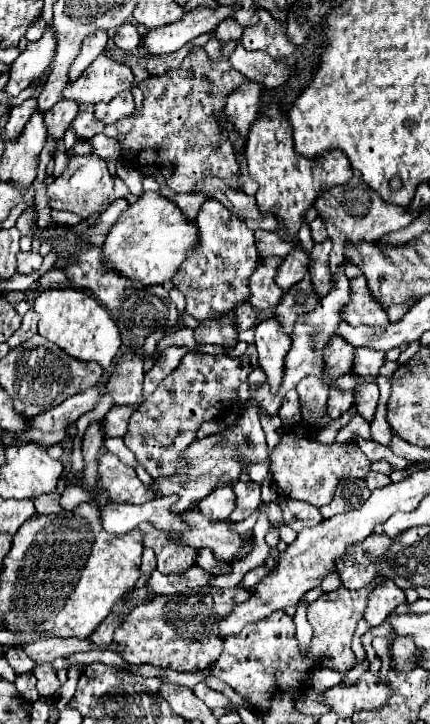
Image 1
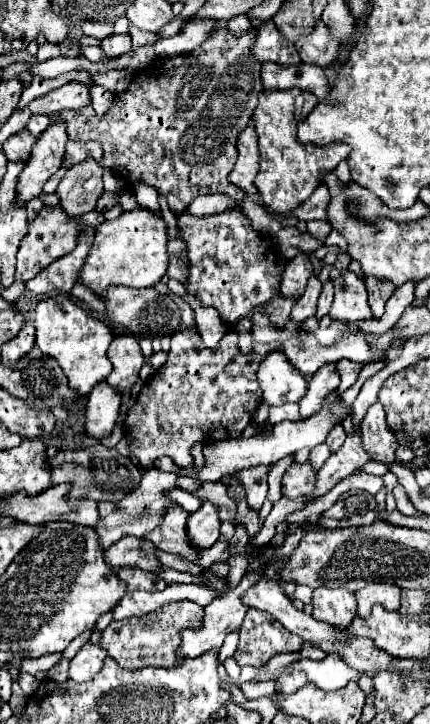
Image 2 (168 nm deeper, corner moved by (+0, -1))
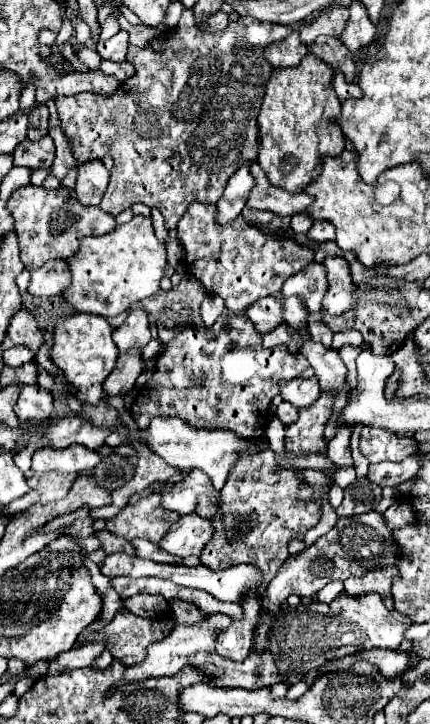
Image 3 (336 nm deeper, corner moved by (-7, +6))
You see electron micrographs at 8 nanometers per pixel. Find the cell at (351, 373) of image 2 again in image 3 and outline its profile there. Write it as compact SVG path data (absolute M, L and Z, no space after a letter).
M344 345L344 347L340 347L340 357L342 357L342 361L344 361L344 365L346 365L346 369L348 369L348 379L346 379L346 385L348 387L356 387L356 357L362 353L362 349L360 347L352 347L352 345Z

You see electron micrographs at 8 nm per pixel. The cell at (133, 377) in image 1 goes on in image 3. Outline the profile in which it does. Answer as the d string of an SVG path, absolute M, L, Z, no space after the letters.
M130 309L126 321L114 331L112 335L116 347L120 353L126 353L130 349L142 351L150 337L150 323L144 309Z

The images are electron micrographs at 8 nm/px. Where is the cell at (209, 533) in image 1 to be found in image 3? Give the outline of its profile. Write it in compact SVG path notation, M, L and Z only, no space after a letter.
M152 493L134 505L126 505L114 519L108 519L108 531L122 535L126 539L148 539L160 543L168 533L170 525L176 523L178 515L160 505L162 495Z

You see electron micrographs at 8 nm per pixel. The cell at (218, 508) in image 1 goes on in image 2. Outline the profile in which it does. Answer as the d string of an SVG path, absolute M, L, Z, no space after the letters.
M205 502L187 520L189 546L193 546L193 550L211 548L219 540L219 524L221 522L217 518L217 506L213 506L211 502Z

